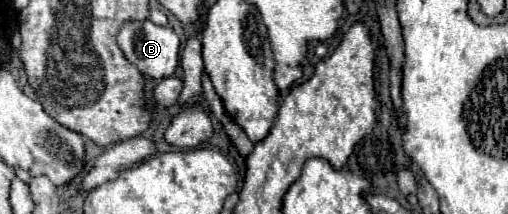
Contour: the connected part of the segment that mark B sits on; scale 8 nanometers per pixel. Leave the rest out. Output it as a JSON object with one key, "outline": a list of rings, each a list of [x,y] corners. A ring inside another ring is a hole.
{"outline":[[[150,20],[124,24],[118,34],[118,44],[120,44],[122,52],[126,54],[126,58],[132,64],[136,64],[144,76],[150,76],[154,80],[174,76],[174,72],[180,64],[180,38],[176,36],[176,32],[170,28],[164,28],[164,26],[156,26]]]}

